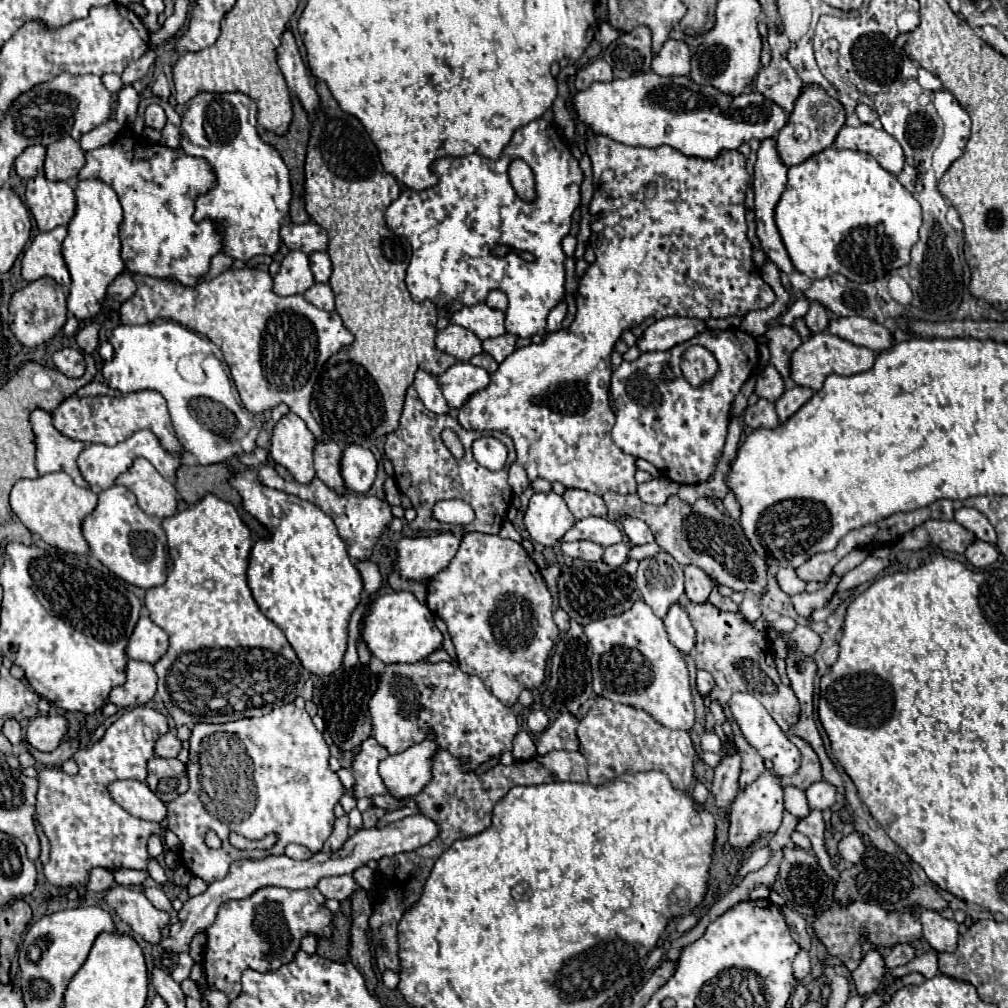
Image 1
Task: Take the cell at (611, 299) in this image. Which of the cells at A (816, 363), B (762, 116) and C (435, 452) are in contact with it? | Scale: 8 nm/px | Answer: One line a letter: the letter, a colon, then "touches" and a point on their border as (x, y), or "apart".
A: apart
B: touches (666, 145)
C: touches (488, 430)

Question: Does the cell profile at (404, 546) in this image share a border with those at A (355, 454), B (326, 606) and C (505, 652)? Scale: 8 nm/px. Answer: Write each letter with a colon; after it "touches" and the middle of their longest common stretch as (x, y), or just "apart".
A: apart
B: apart
C: touches (449, 561)

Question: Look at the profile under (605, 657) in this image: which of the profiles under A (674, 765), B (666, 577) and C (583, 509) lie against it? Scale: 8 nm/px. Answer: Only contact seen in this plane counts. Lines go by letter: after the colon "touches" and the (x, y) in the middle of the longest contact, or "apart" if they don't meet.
A: touches (644, 711)
B: touches (650, 607)
C: apart

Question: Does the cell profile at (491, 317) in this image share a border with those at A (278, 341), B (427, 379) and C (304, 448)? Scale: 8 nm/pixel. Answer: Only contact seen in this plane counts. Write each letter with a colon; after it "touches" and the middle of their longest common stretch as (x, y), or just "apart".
A: apart
B: apart
C: apart

